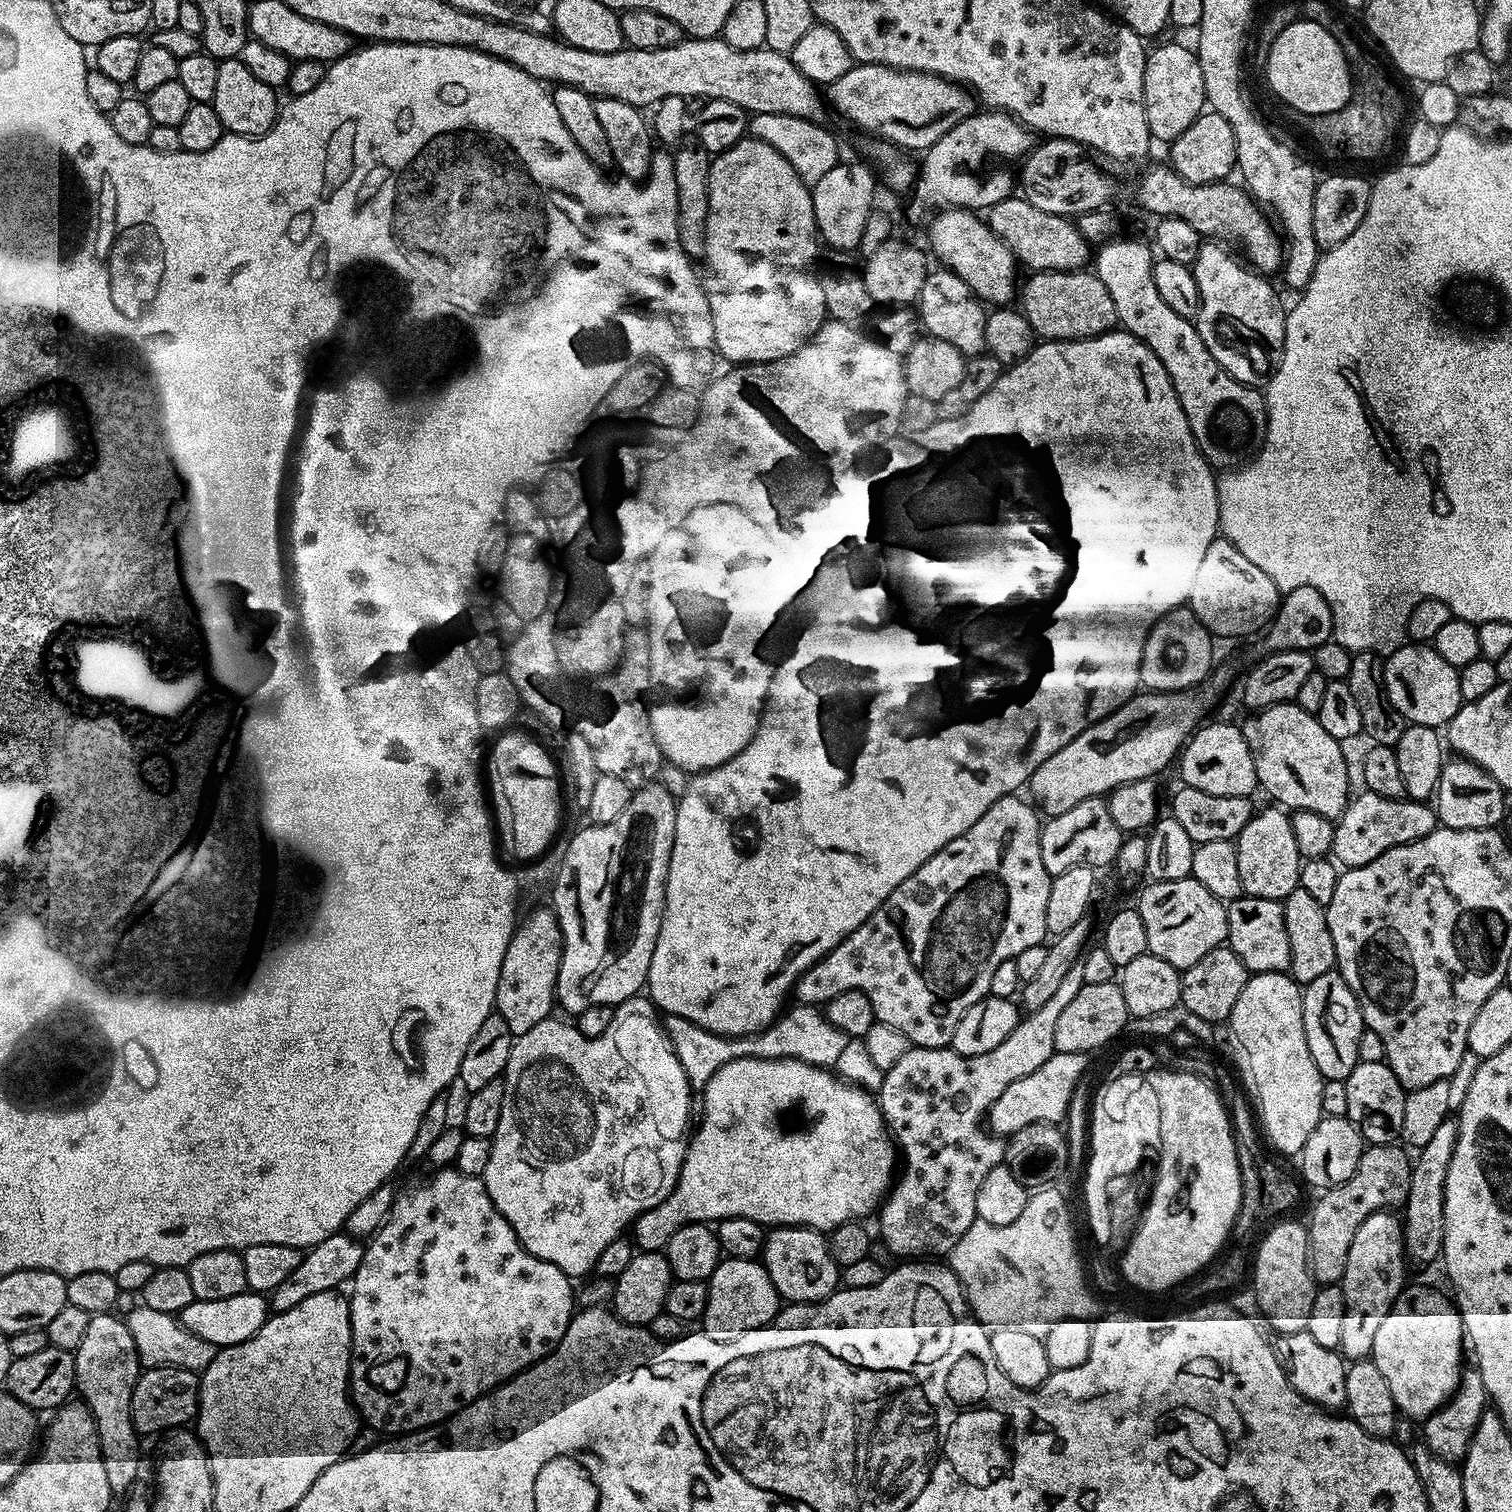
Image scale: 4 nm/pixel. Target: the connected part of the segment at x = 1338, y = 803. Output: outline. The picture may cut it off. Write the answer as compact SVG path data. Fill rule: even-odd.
M1294 702L1261 708L1249 715L1242 731L1246 746L1254 758L1256 783L1273 796L1277 805L1301 812L1310 810L1335 821L1346 810L1348 792L1348 760L1341 741L1330 738L1315 715L1302 710Z

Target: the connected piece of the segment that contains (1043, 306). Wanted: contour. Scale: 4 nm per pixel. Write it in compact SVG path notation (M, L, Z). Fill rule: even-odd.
M1092 270L1075 272L1038 272L1033 271L1028 281L1023 281L1018 292L1018 308L1030 322L1033 333L1044 340L1085 340L1091 336L1100 336L1113 331L1118 321L1114 310L1114 301L1102 286L1102 282Z

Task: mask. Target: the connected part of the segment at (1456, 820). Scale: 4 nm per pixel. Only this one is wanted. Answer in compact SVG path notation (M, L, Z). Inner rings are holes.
M1463 758L1445 759L1434 797L1437 821L1443 827L1454 830L1499 829L1500 823L1506 817L1503 792L1499 782L1484 768L1479 768L1474 761Z

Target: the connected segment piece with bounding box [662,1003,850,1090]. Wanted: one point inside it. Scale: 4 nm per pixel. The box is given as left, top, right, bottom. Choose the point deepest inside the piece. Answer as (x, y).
(802, 1033)

